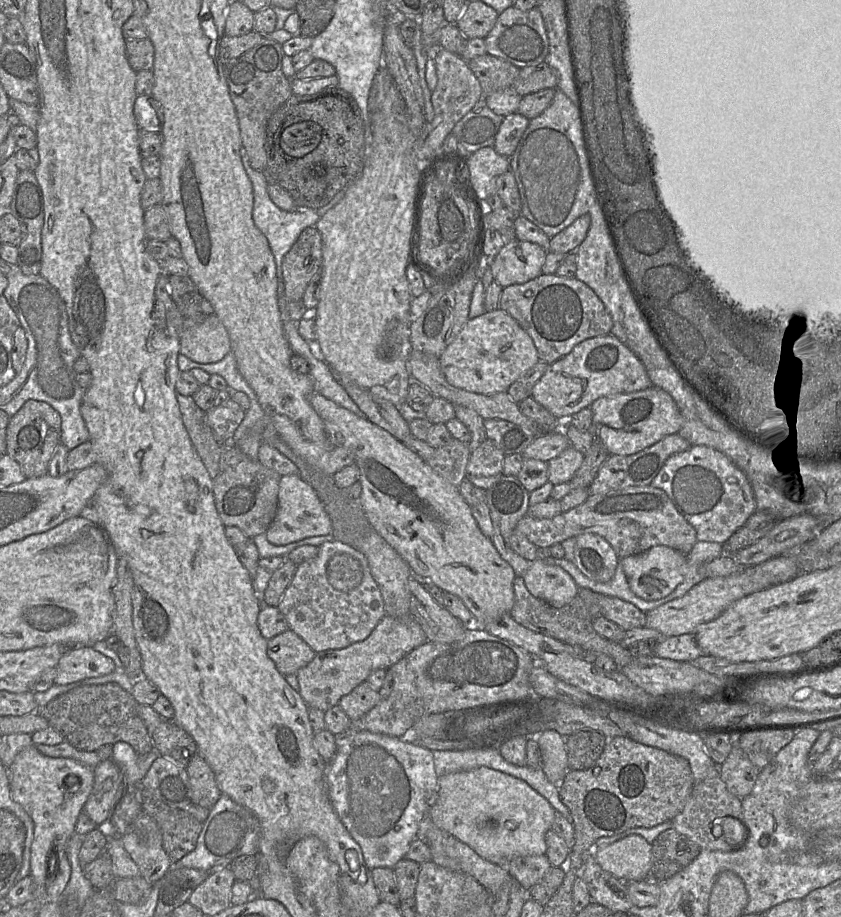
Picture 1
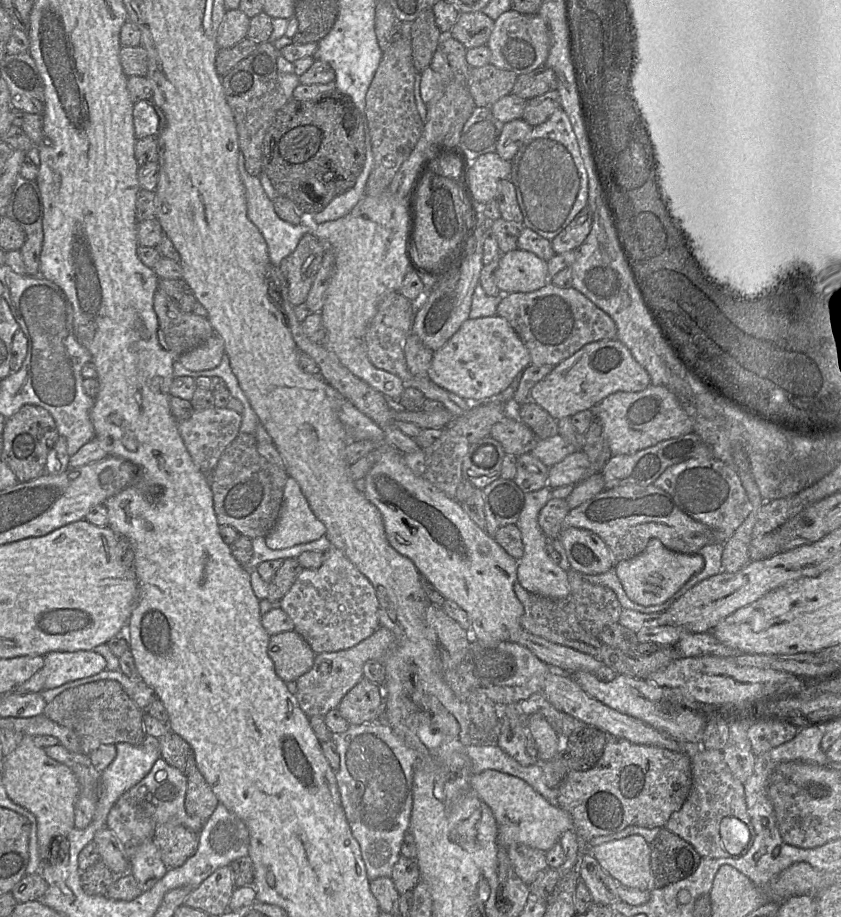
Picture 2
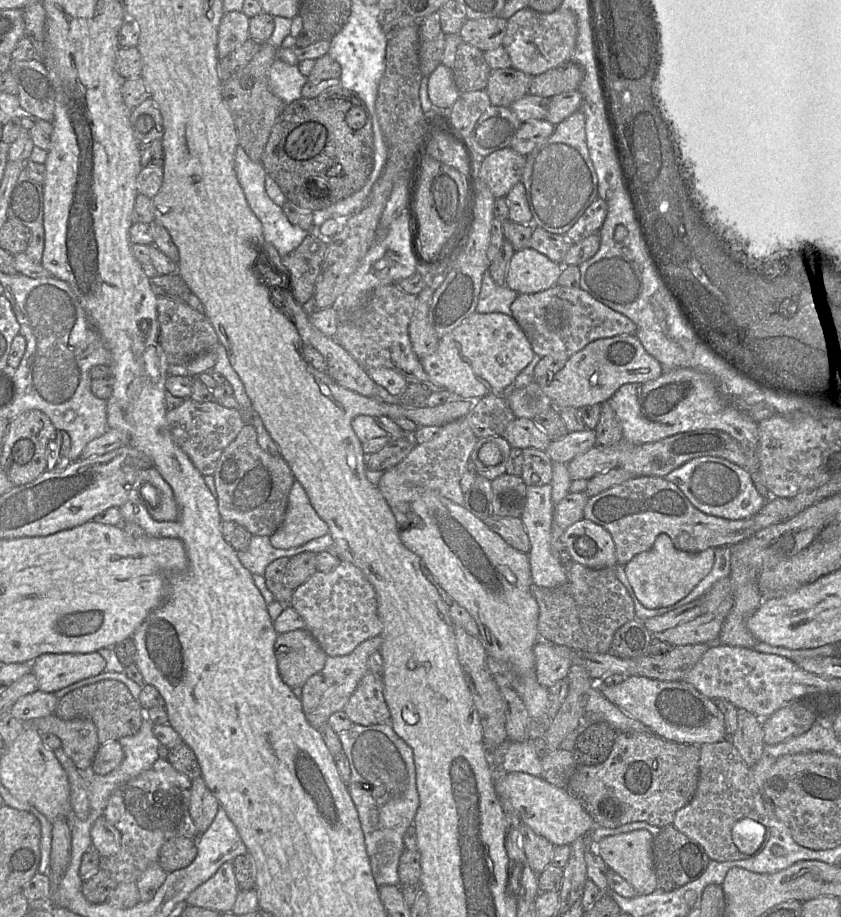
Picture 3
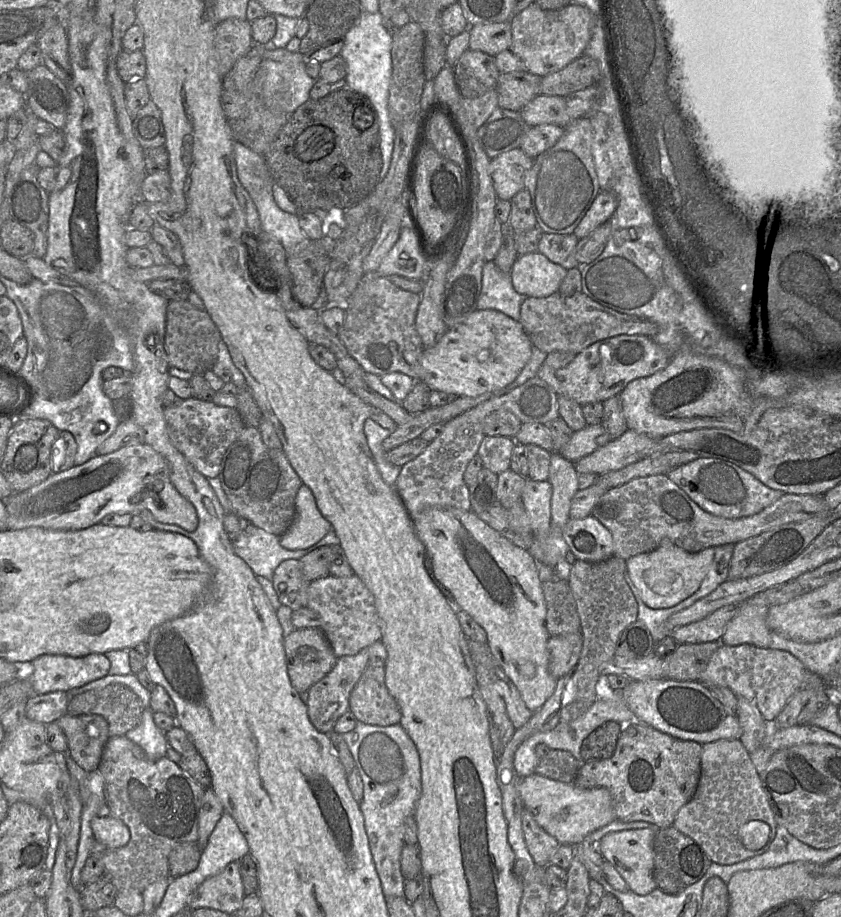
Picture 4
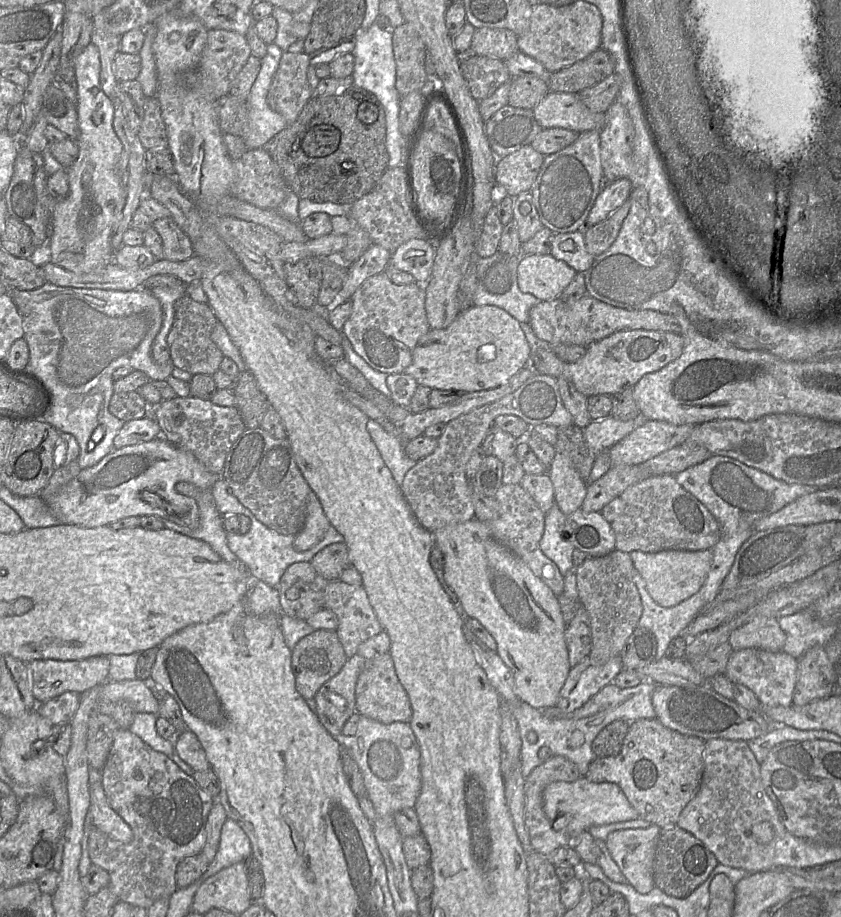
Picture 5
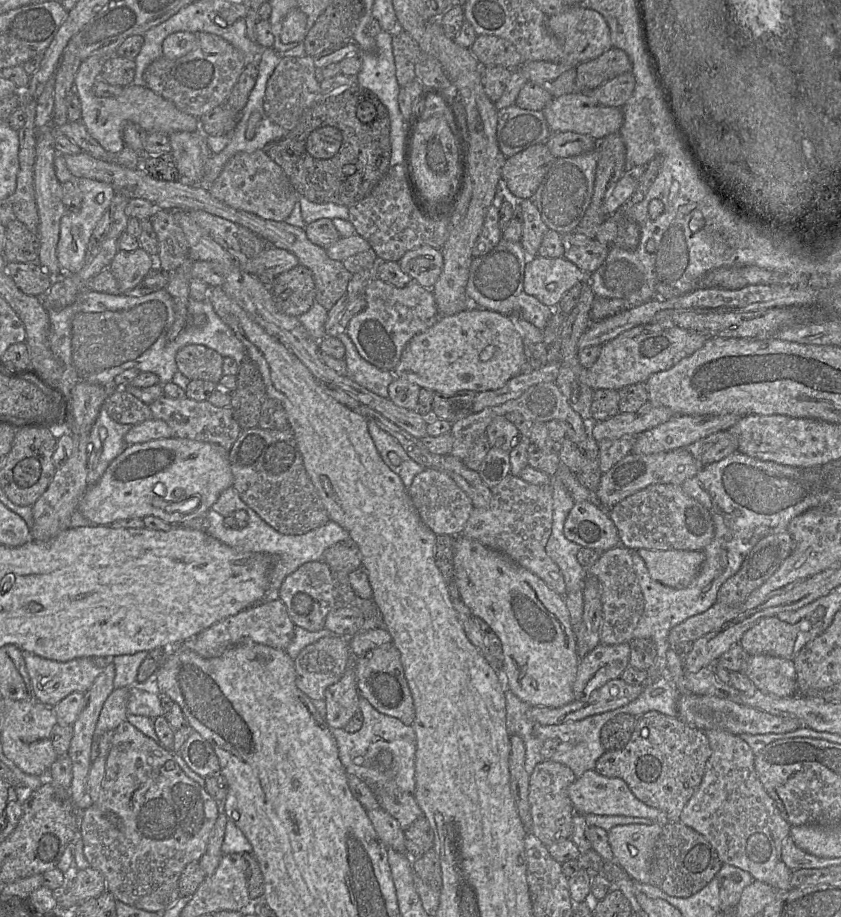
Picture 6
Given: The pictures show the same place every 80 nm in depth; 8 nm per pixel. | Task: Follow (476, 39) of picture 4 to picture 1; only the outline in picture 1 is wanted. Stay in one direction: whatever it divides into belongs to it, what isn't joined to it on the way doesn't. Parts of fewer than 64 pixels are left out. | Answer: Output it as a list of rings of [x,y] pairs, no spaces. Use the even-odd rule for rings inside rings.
[[[473,1],[467,3],[455,24],[467,39],[484,39],[494,27],[497,17],[497,12],[484,2]]]

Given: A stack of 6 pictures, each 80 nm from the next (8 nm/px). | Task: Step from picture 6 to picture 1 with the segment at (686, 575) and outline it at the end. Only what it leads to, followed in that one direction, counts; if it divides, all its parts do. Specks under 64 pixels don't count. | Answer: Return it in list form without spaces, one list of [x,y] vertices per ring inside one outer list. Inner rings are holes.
[[[655,545],[648,550],[619,560],[631,591],[644,600],[658,600],[669,595],[685,574],[687,555],[664,545]]]

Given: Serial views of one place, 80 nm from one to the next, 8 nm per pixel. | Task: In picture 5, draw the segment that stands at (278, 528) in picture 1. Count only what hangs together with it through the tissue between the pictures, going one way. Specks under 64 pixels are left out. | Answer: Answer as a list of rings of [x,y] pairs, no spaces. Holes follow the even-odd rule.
[[[311,491],[307,498],[307,515],[303,529],[295,535],[293,547],[296,551],[305,551],[320,541],[330,522],[323,512],[317,495]]]

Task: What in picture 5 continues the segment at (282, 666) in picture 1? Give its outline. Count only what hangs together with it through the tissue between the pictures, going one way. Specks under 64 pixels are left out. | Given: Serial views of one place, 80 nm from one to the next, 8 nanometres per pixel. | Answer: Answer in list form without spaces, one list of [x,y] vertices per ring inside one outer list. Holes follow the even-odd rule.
[[[318,629],[303,637],[291,650],[291,666],[297,692],[305,700],[314,699],[319,688],[341,670],[347,659],[335,631]]]

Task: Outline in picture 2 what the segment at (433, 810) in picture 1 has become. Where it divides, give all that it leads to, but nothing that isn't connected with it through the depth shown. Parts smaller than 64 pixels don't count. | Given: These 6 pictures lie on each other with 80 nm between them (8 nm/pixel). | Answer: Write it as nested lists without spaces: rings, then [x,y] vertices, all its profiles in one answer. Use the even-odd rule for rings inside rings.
[[[484,770],[471,777],[470,785],[489,806],[496,819],[501,850],[506,850],[511,845],[524,844],[547,852],[560,841],[565,831],[573,829],[572,819],[565,810],[549,803],[518,777],[495,770]]]

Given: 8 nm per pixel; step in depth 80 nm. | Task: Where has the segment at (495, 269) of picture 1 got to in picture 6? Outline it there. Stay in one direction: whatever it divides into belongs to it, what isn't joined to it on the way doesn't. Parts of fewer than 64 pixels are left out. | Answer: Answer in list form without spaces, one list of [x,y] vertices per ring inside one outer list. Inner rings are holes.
[[[530,257],[524,272],[523,288],[526,294],[536,297],[543,304],[556,308],[563,296],[578,282],[583,281],[586,274],[574,263],[564,257]]]

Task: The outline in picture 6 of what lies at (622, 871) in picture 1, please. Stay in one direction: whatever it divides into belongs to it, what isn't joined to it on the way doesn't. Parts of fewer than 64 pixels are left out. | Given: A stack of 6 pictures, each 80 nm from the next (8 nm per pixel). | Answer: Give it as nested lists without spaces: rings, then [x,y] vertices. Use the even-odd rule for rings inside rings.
[[[661,823],[628,824],[608,831],[614,860],[636,882],[650,883],[654,847],[662,826]]]

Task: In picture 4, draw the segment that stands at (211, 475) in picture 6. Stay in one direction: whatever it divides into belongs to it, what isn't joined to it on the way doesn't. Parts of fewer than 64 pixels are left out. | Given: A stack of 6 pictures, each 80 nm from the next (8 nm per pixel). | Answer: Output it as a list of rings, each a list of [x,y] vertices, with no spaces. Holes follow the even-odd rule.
[[[145,443],[124,446],[114,452],[95,456],[81,465],[52,473],[41,483],[1,500],[7,511],[8,530],[29,527],[79,530],[100,523],[110,513],[138,515],[144,509],[150,510],[156,520],[177,524],[188,531],[194,531],[199,523],[194,505],[172,484],[165,458]],[[144,494],[150,494],[147,508],[144,508]],[[151,494],[161,499],[159,509],[151,504]]]

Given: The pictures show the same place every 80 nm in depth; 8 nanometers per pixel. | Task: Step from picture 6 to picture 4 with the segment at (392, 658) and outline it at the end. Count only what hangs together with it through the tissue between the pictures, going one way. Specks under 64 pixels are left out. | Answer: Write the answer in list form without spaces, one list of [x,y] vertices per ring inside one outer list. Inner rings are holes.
[[[368,663],[350,693],[349,711],[353,713],[357,721],[365,724],[378,726],[399,724],[401,712],[398,704],[385,685],[385,666],[375,666]]]

